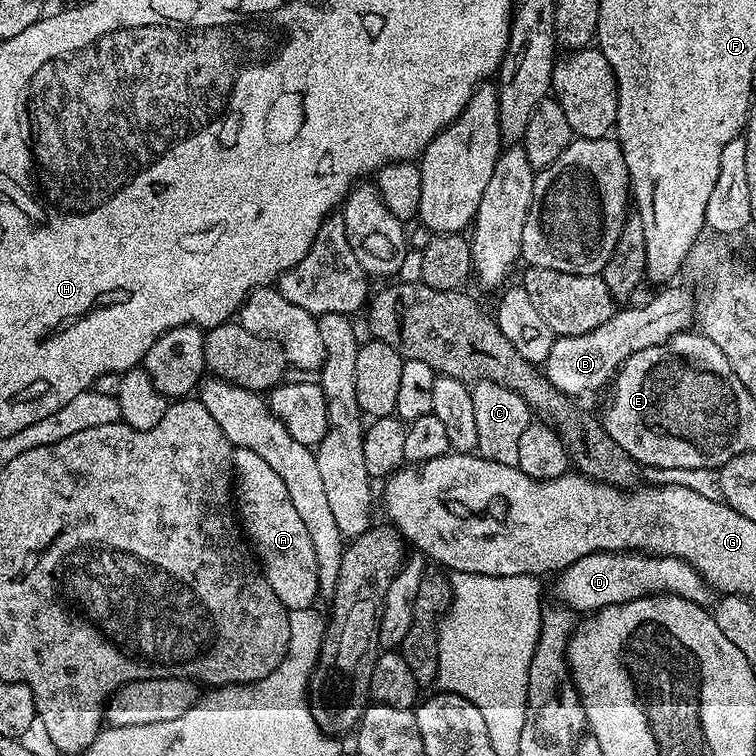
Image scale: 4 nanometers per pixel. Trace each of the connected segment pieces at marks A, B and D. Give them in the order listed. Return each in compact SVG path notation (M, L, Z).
M237 448L232 453L232 466L234 469L234 500L238 505L238 520L242 525L242 532L250 541L255 555L258 557L258 563L263 571L264 577L270 582L270 590L278 594L278 602L287 608L289 612L311 608L317 602L320 596L320 587L318 586L318 562L314 562L314 546L310 543L310 534L306 534L306 522L298 518L294 511L294 502L290 502L290 494L270 470L270 465L263 458L258 458L254 450Z
M668 286L640 306L617 309L610 319L586 334L559 336L553 339L550 354L544 363L544 373L556 389L571 396L600 389L615 377L621 365L639 350L661 345L680 332L687 331L696 320L696 300L688 294L678 294Z
M595 552L586 554L586 558L578 558L570 567L564 569L555 577L556 596L559 603L571 608L575 613L591 614L602 608L609 608L615 604L625 604L643 596L681 596L695 604L711 605L714 600L712 585L705 582L702 574L694 570L692 564L679 560L673 556L653 556L646 552Z

